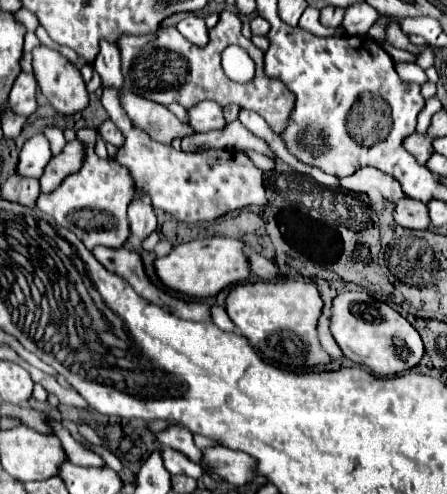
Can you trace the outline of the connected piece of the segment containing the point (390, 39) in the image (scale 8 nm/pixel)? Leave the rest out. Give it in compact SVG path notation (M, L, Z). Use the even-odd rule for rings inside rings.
M390 23L390 25L388 25L386 43L392 43L392 45L396 45L396 47L400 47L400 49L406 49L406 51L410 51L410 53L414 53L414 55L420 55L420 53L424 51L422 47L414 47L414 45L410 43L410 39L400 31L398 23Z

